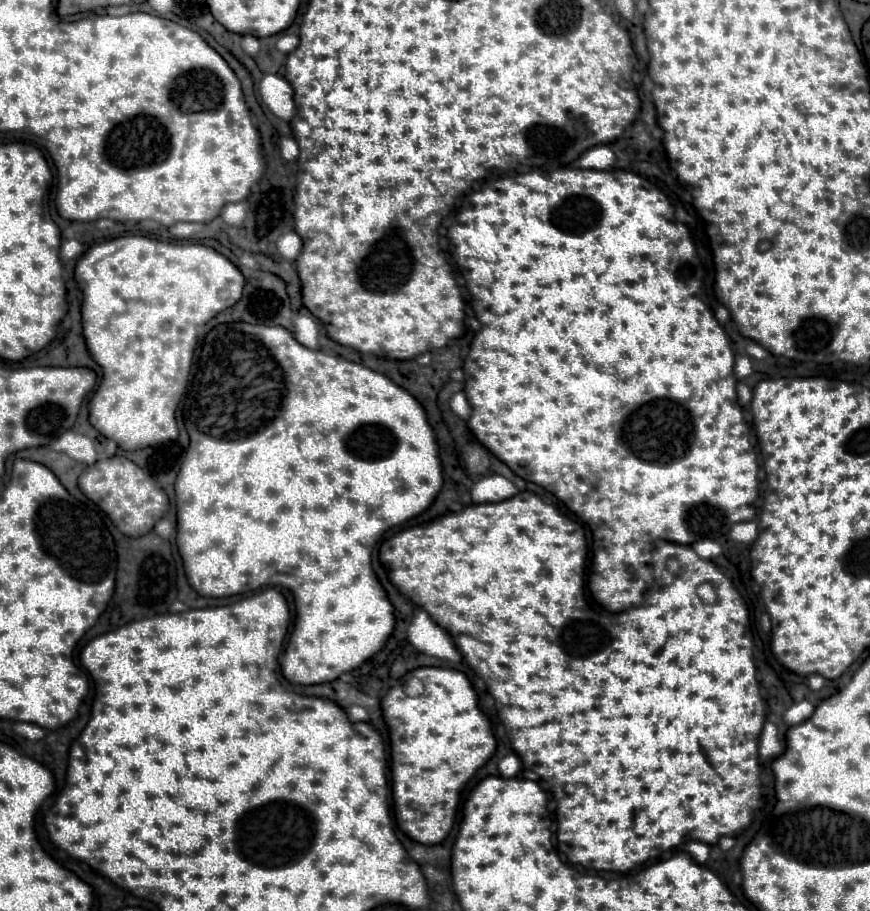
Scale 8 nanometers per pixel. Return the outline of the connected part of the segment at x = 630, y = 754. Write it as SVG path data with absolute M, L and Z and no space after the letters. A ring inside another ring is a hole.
M519 492L505 502L471 504L461 512L445 514L429 524L401 530L381 544L379 562L387 570L389 582L419 608L423 608L443 630L447 630L463 660L487 684L489 694L499 704L499 718L507 728L513 752L521 758L523 768L533 770L543 782L547 782L557 804L557 850L565 854L571 864L581 864L583 868L597 872L613 870L615 873L626 873L635 869L637 864L643 864L645 860L673 850L689 840L717 844L719 836L735 836L749 826L753 808L757 810L761 806L757 738L765 720L765 702L759 696L759 684L755 680L752 628L747 606L731 580L727 580L713 562L701 560L691 546L673 546L671 542L663 542L653 550L649 562L655 580L651 590L657 591L648 594L648 606L633 606L621 614L605 614L605 618L601 618L603 612L593 612L581 594L585 554L587 542L581 524L561 516L537 494ZM543 570L549 570L547 578L541 574ZM705 582L715 586L717 602L713 604L707 604L697 596L697 588Z

